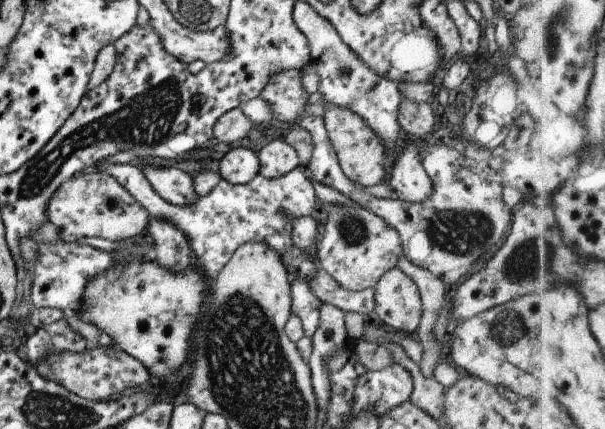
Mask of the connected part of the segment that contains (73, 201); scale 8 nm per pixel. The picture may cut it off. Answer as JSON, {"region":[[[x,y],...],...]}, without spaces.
{"region":[[[98,170],[80,173],[64,181],[50,196],[46,206],[46,220],[54,224],[62,241],[74,242],[81,238],[99,237],[112,242],[142,239],[149,226],[148,210],[107,172]]]}

